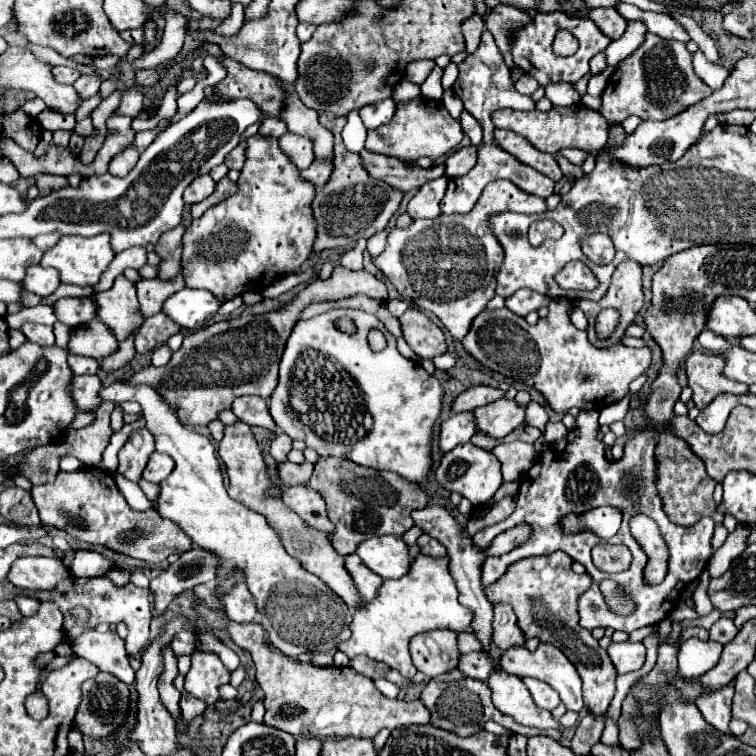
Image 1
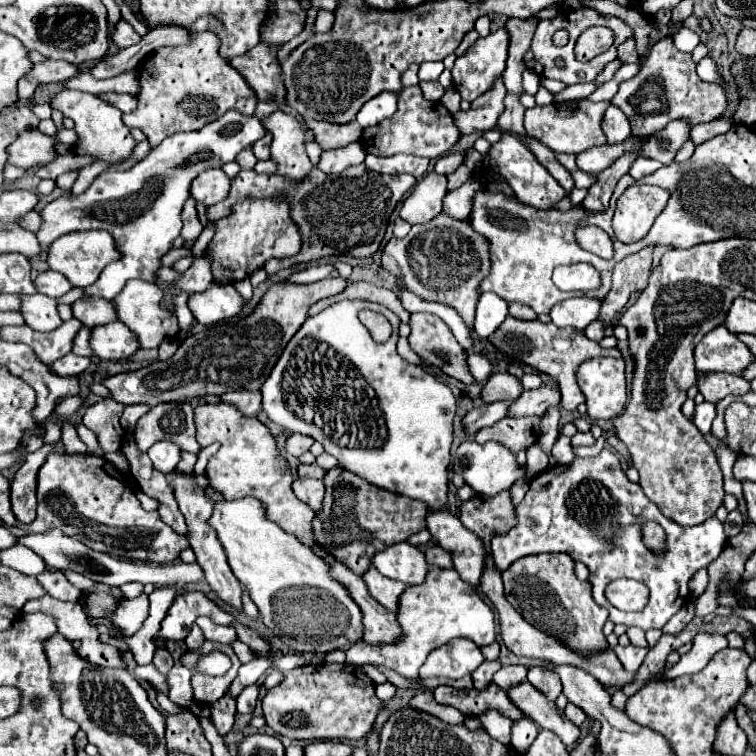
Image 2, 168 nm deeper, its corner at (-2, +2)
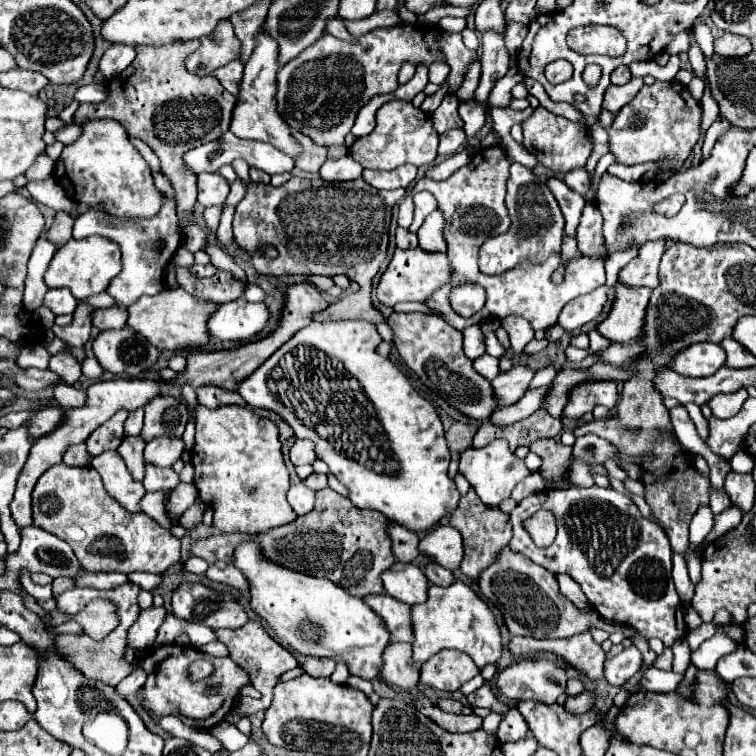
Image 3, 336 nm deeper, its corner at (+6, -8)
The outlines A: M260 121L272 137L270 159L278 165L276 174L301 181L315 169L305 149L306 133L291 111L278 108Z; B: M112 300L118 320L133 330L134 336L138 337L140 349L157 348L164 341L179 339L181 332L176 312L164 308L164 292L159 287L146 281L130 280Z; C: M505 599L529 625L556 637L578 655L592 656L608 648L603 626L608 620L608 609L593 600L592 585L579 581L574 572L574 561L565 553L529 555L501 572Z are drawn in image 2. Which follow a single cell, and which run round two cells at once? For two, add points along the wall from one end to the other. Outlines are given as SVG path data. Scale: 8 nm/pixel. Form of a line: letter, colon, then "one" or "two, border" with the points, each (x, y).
A: one
B: one
C: one

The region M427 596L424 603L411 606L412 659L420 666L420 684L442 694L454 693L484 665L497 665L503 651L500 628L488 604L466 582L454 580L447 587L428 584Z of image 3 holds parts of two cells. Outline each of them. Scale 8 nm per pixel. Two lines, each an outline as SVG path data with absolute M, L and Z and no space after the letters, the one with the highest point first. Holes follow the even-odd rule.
M454 580L447 587L428 584L427 599L424 603L411 606L412 659L420 666L442 649L462 651L473 659L475 665L497 665L502 656L501 633L496 617L485 601L476 595L470 584Z
M442 649L420 665L419 681L439 693L454 693L479 672L480 668L469 655L455 649Z

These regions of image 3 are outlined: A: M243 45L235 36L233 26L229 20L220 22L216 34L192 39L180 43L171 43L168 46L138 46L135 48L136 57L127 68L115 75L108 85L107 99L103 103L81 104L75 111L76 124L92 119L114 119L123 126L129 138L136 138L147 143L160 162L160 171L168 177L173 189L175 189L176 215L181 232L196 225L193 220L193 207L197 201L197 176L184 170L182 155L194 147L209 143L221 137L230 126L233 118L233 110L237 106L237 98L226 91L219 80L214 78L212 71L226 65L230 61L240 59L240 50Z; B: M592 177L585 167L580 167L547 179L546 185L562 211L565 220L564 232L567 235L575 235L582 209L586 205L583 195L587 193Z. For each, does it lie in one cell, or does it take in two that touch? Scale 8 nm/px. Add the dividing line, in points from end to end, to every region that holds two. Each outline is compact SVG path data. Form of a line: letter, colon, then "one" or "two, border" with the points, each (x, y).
A: two, border (200, 40), (198, 48), (184, 63), (195, 74), (211, 74)
B: two, border (561, 175), (562, 180), (582, 196)

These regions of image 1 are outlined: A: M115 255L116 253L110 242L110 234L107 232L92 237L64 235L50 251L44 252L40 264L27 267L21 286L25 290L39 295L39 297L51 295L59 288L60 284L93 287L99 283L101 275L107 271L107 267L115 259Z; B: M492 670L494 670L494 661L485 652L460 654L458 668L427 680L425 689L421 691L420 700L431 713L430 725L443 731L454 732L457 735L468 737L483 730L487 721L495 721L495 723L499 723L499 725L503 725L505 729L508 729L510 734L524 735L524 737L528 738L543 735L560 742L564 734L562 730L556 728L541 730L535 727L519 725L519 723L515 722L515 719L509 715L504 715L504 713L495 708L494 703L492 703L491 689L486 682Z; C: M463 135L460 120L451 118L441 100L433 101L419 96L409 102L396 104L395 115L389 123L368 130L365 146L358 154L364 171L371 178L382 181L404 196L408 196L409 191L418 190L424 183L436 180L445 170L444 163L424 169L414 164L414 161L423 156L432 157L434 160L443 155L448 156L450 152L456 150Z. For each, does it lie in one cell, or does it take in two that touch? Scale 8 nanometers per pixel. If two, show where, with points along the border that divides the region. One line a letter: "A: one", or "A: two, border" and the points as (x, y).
A: two, border (39, 264), (52, 267), (58, 273), (61, 283)
B: two, border (458, 667), (466, 676), (485, 682)
C: two, border (364, 148), (376, 153), (389, 154), (392, 157), (413, 162)

